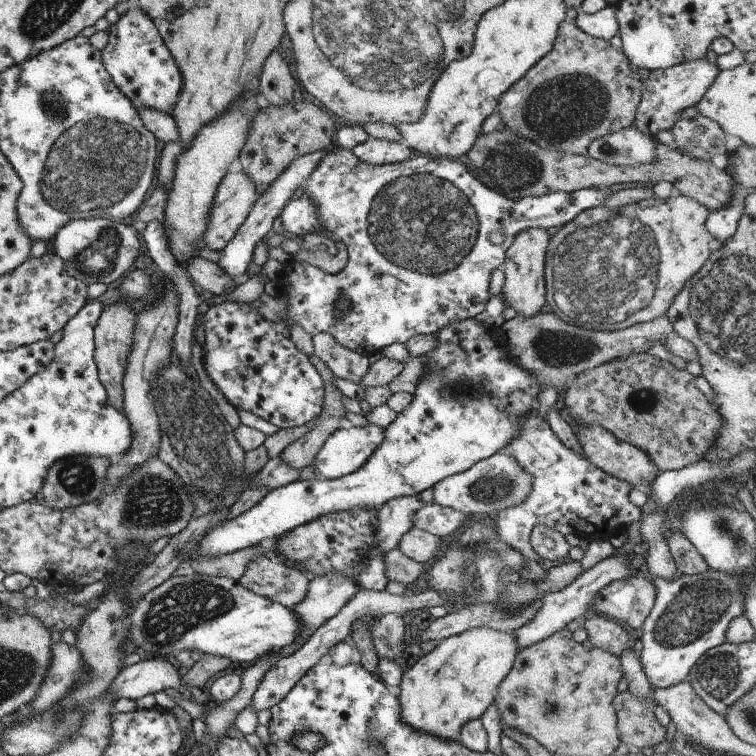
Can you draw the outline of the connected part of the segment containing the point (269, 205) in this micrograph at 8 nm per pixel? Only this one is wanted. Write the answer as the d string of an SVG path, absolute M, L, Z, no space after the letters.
M327 150L306 153L305 155L298 156L298 158L291 160L285 170L261 192L261 196L259 196L252 205L248 216L243 220L243 223L235 232L232 240L229 240L229 243L225 244L225 247L220 251L215 264L226 276L229 276L235 284L248 278L246 271L248 270L249 262L252 260L254 247L261 242L265 236L270 234L273 219L283 209L285 202L292 199L291 195L295 192L295 188L308 178L308 175L319 163L319 160L324 156L325 152L327 152Z

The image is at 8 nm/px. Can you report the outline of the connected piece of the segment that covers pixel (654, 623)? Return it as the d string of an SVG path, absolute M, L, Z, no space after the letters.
M713 568L695 576L680 575L671 582L657 578L651 581L656 594L651 610L640 626L638 659L650 686L667 688L687 679L699 656L725 642L727 625L743 612L745 582L741 576L729 576L729 572Z

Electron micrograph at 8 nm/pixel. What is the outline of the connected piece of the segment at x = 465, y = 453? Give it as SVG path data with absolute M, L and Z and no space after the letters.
M466 319L459 323L443 328L440 332L435 334L438 344L434 345L434 348L426 353L423 357L424 363L428 368L428 372L424 375L424 378L417 384L416 390L412 395L412 402L407 409L404 409L400 414L396 414L395 420L384 429L383 441L374 449L374 452L368 457L368 460L353 473L336 477L335 479L299 479L285 484L284 486L270 489L263 498L261 498L252 508L247 511L243 511L239 514L232 513L229 518L223 520L220 524L217 524L211 529L207 529L203 537L194 545L188 554L189 561L196 557L202 557L203 559L213 559L220 555L227 555L240 549L248 547L255 547L261 543L268 543L270 540L275 540L281 537L283 534L290 532L297 526L308 524L311 520L316 520L318 517L326 516L327 513L348 512L354 509L364 509L369 511L370 509L377 509L383 504L386 504L389 500L417 495L419 492L430 488L438 481L445 479L447 476L464 472L473 464L480 462L482 459L490 458L492 455L498 453L517 435L518 428L520 427L520 418L528 412L529 408L536 406L536 397L540 391L540 386L536 382L533 373L527 373L524 369L518 368L508 360L506 356L505 341L500 328L493 328L492 330L484 329L482 324L475 322L474 319Z

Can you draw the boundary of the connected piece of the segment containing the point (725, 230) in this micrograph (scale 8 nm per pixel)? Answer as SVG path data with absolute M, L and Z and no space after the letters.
M733 180L731 186L731 198L723 208L711 210L705 219L705 230L723 244L729 236L733 236L736 231L736 224L743 214L743 200L747 196L747 190L739 182Z

